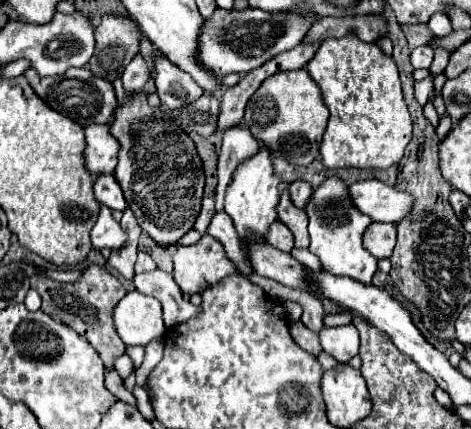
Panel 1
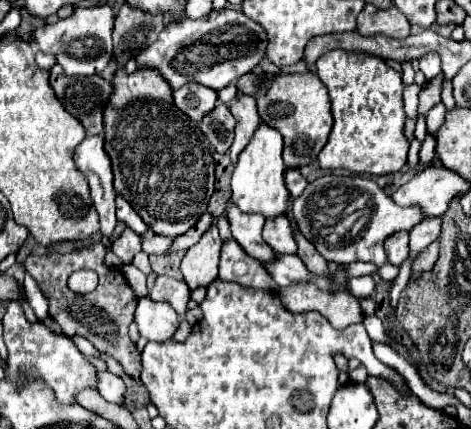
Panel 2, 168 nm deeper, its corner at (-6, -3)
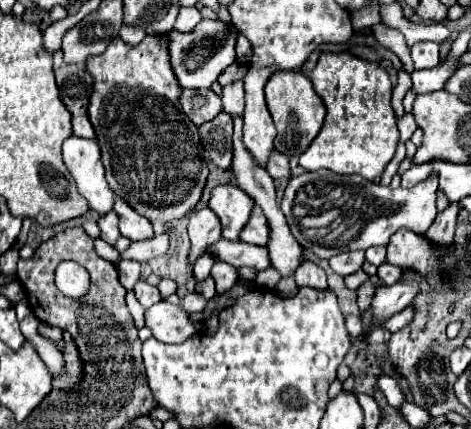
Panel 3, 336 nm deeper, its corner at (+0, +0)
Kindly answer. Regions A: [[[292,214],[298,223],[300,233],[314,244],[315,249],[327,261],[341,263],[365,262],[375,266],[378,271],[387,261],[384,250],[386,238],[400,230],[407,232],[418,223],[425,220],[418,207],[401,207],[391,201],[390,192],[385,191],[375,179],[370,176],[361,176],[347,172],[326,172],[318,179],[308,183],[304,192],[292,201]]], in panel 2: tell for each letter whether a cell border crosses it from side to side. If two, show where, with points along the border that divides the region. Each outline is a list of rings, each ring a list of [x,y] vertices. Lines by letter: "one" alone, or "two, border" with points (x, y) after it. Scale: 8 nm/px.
A: one

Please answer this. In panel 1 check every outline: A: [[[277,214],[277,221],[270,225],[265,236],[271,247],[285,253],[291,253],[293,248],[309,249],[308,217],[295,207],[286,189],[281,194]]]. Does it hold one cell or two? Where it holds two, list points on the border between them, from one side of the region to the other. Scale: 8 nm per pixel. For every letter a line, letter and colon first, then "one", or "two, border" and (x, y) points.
A: two, border (277, 220), (291, 233), (294, 247)

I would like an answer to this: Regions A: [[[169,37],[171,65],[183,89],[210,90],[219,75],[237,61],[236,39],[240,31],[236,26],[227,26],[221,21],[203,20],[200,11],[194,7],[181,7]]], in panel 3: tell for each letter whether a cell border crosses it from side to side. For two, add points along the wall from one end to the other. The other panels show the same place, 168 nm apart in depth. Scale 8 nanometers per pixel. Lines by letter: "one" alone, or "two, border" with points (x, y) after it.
A: two, border (202, 19), (190, 32), (173, 30)

